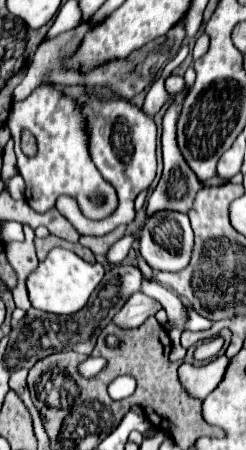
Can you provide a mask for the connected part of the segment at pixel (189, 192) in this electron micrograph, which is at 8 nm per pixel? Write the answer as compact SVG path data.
M174 74L168 76L166 78L166 90L168 90L168 94L176 96L176 100L168 108L168 112L164 116L164 124L162 124L162 160L164 160L164 172L162 172L162 178L160 178L156 190L148 198L148 210L146 210L148 216L152 212L158 212L158 210L188 212L192 208L192 200L194 200L196 192L202 188L202 182L196 180L196 176L190 172L188 164L184 164L184 158L180 156L180 150L176 146L176 118L178 118L178 112L180 112L180 102L182 102L182 92L184 92L184 78L182 76L174 76Z

